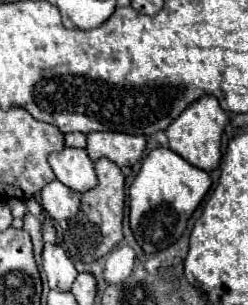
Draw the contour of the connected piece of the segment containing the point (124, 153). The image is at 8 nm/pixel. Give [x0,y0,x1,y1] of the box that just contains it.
[88,132,146,166]

